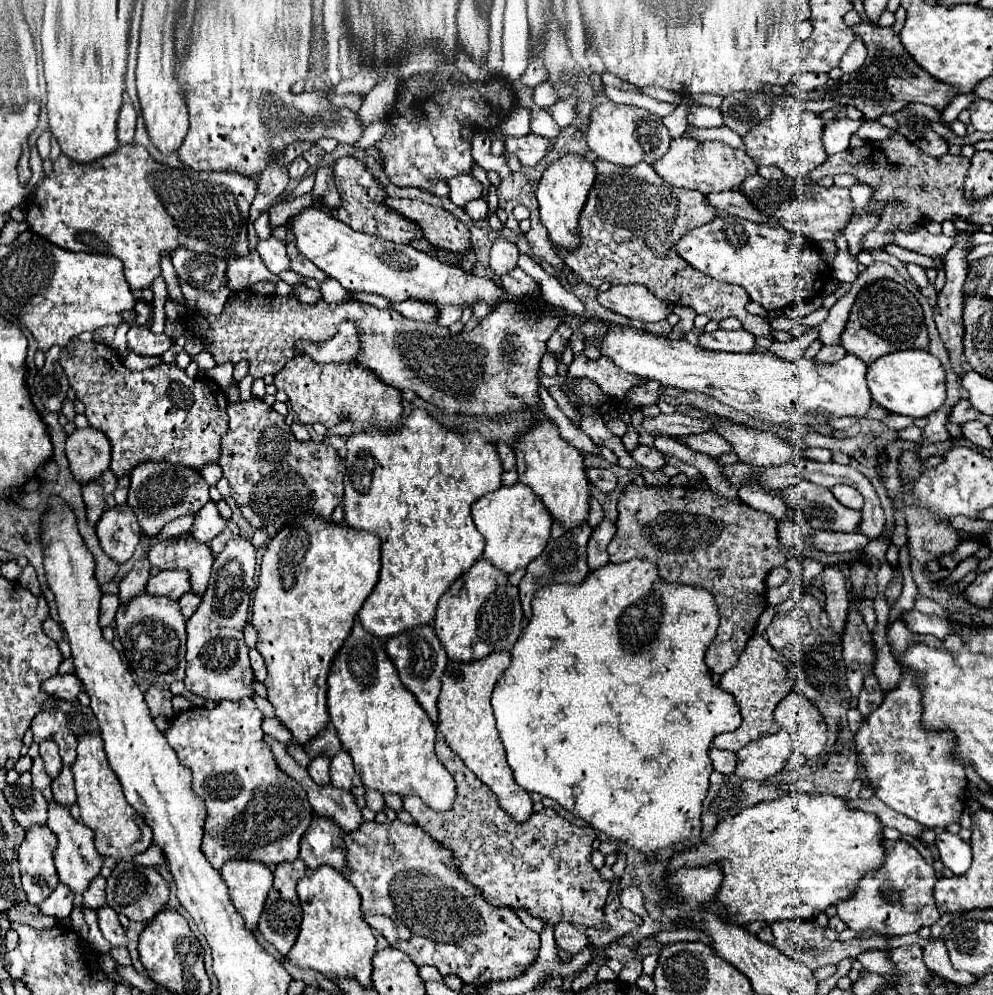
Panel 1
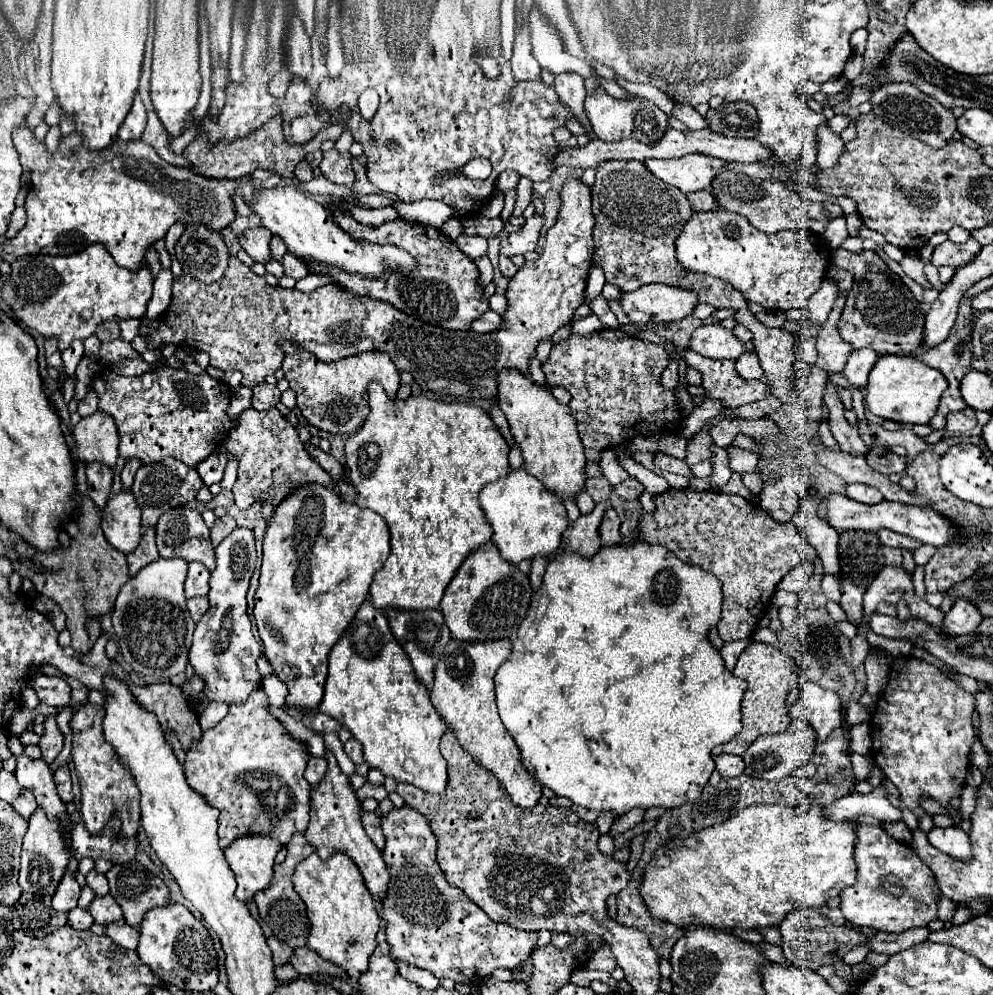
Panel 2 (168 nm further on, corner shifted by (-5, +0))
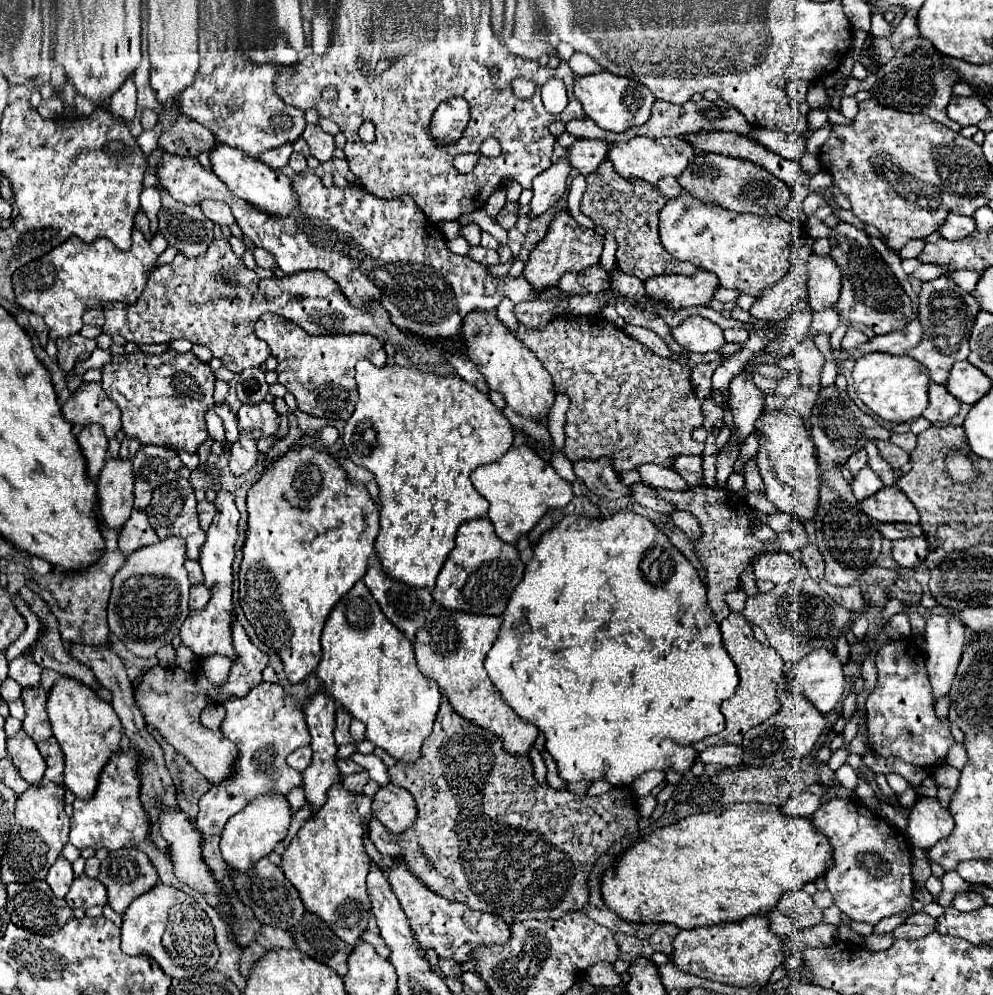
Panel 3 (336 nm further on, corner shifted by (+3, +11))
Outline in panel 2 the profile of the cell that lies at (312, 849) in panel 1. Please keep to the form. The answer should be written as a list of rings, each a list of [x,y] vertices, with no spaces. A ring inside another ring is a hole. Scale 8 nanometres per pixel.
[[[327,749],[325,751],[325,759],[327,759],[327,773],[323,777],[323,781],[311,791],[311,821],[307,827],[307,841],[315,847],[315,851],[319,853],[321,859],[331,857],[337,851],[347,853],[359,867],[359,871],[365,877],[365,885],[371,891],[371,895],[377,899],[379,907],[381,901],[387,897],[387,883],[389,883],[389,871],[387,865],[383,863],[383,857],[379,853],[379,849],[375,847],[375,843],[371,843],[371,839],[367,837],[363,825],[361,825],[361,803],[357,799],[355,789],[349,783],[349,777],[341,773],[337,759],[333,757],[333,753]]]

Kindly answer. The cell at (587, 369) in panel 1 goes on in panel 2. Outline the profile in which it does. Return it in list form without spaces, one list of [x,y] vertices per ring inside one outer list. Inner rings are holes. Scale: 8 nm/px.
[[[599,329],[585,337],[571,333],[565,341],[553,345],[549,359],[543,363],[545,383],[549,387],[565,387],[573,395],[569,407],[571,407],[571,415],[577,419],[579,437],[585,445],[589,479],[601,477],[599,461],[603,451],[627,443],[637,435],[659,437],[663,433],[675,433],[681,427],[685,417],[675,397],[675,389],[665,389],[661,385],[661,373],[667,365],[669,365],[669,355],[661,345],[635,339],[621,329]]]

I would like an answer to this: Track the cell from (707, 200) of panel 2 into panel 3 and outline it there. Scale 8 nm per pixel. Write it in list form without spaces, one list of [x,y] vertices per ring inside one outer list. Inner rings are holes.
[[[667,176],[667,180],[659,180],[657,186],[659,186],[659,190],[661,190],[663,194],[667,194],[669,200],[673,200],[673,198],[677,198],[677,196],[681,196],[681,194],[685,192],[685,190],[681,188],[681,184],[677,182],[677,178],[673,178],[673,176],[671,176],[671,178]]]

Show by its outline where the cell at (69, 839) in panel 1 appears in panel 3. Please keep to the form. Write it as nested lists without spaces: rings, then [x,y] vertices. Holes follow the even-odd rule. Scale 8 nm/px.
[[[19,732],[7,740],[7,752],[17,766],[21,778],[31,786],[39,786],[45,772],[45,760],[37,744],[25,732]]]

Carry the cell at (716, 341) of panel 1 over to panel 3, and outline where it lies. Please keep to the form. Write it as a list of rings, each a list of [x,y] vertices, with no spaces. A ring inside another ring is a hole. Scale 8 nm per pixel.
[[[703,316],[683,320],[677,328],[671,328],[671,334],[689,352],[719,352],[725,346],[723,330]]]

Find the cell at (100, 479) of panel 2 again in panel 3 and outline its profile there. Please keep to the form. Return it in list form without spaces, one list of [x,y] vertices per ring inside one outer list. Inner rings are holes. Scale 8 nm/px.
[[[91,424],[91,428],[81,430],[81,434],[77,436],[77,442],[87,462],[87,476],[91,480],[97,480],[107,460],[107,438],[103,436],[103,430],[97,424]]]

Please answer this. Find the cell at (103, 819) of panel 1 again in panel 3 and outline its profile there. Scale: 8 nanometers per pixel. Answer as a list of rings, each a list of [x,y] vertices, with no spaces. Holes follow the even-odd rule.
[[[59,678],[49,692],[47,698],[47,714],[51,720],[53,736],[57,738],[63,754],[65,754],[65,786],[79,798],[91,800],[99,774],[109,762],[109,758],[121,750],[121,722],[111,708],[109,702],[101,700],[91,688],[79,684],[73,678]]]

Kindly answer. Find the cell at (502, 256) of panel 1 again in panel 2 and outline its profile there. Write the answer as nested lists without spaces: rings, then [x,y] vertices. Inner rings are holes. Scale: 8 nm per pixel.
[[[543,215],[529,217],[527,223],[517,233],[513,233],[501,241],[501,255],[513,257],[513,255],[523,255],[527,251],[535,251],[543,221],[545,221]]]

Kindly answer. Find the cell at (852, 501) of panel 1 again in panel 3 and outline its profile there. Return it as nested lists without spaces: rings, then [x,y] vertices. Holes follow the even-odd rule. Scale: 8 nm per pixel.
[[[865,466],[857,476],[853,476],[851,488],[853,488],[855,498],[863,500],[863,498],[873,496],[875,492],[879,492],[883,488],[883,482],[881,482],[881,478],[869,466]]]

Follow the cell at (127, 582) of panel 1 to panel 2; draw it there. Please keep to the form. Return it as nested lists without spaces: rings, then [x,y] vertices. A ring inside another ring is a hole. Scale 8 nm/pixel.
[[[147,527],[143,531],[143,537],[141,537],[141,543],[139,547],[127,555],[127,563],[129,563],[129,575],[133,577],[139,569],[143,569],[145,565],[149,565],[151,561],[159,559],[159,551],[157,551],[157,545],[155,545],[155,529]]]

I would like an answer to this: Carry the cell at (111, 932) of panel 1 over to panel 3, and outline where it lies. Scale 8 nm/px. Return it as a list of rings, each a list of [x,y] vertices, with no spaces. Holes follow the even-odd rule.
[[[85,874],[75,878],[69,894],[65,896],[71,908],[91,908],[91,906],[105,906],[107,904],[107,890],[99,880],[87,878]]]

